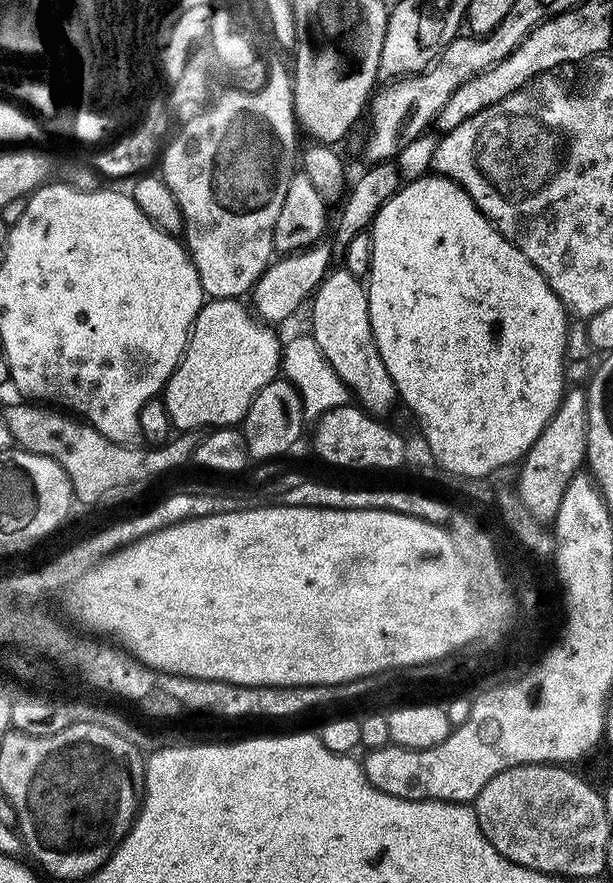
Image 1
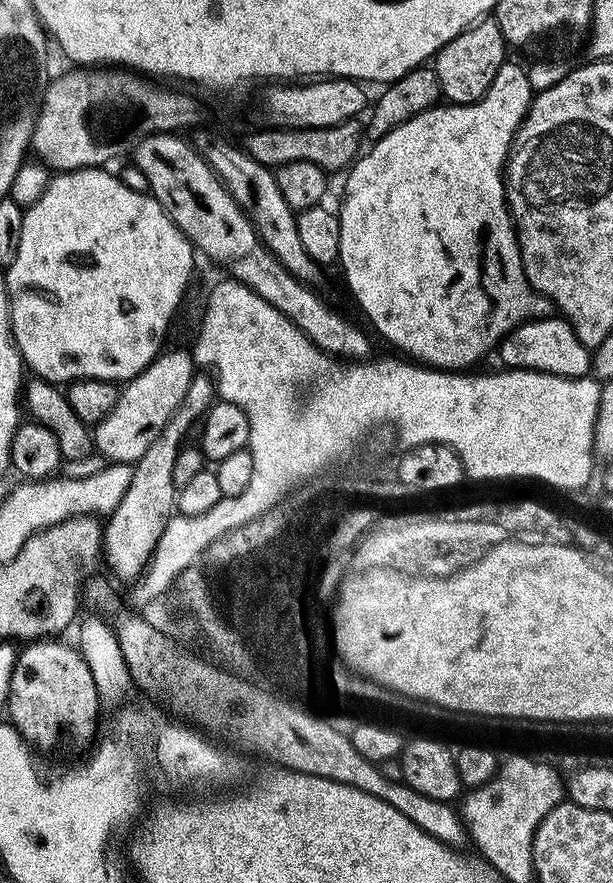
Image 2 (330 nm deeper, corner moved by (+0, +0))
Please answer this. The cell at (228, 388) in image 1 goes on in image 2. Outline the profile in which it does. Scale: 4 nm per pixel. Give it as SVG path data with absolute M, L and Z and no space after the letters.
M161 351L152 364L146 366L146 370L142 370L142 374L138 374L133 380L127 381L120 388L120 397L114 406L114 410L110 410L110 414L106 414L106 418L102 418L102 422L95 425L95 451L100 453L108 462L135 464L138 458L142 458L142 454L146 454L146 449L149 448L150 442L154 442L154 438L158 438L162 426L168 421L170 414L174 414L178 402L182 402L182 398L186 398L186 390L190 390L190 382L194 375L194 361L187 351L168 351Z

